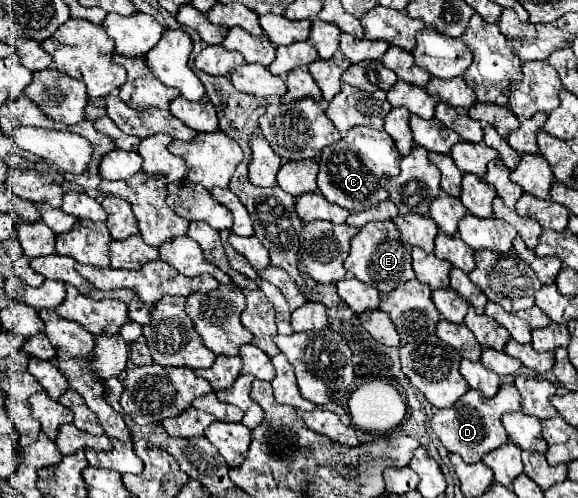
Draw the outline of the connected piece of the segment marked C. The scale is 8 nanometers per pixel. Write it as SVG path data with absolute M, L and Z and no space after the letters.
M352 127L346 137L338 143L324 147L320 155L320 173L318 173L318 187L322 195L348 211L364 211L384 199L388 199L388 191L380 187L380 179L384 175L398 175L400 171L400 153L394 147L392 137L382 129L370 127Z

